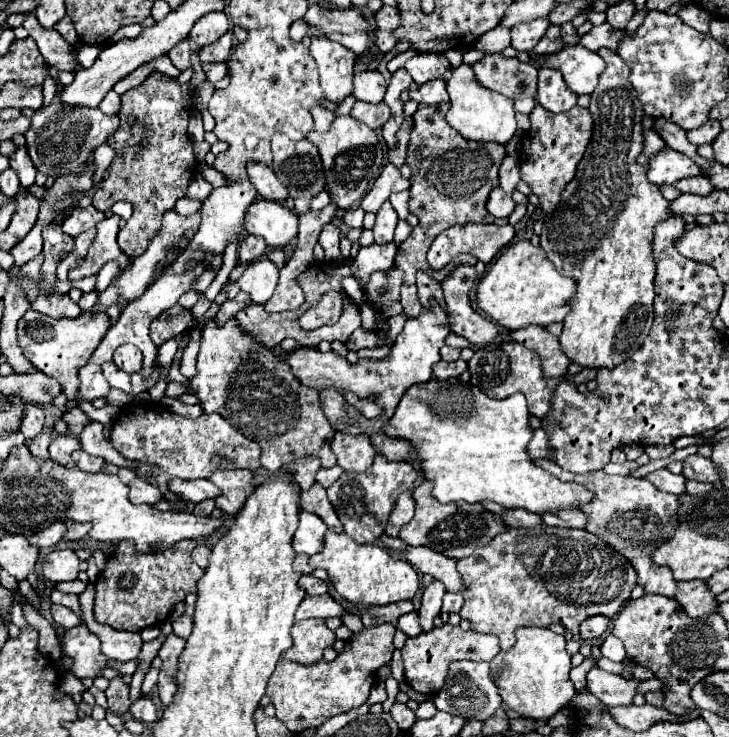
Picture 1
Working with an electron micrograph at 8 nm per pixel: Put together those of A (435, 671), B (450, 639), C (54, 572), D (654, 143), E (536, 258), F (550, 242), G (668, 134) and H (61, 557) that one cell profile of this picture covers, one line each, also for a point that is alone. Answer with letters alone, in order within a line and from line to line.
A B
C H
D
E
F
G

